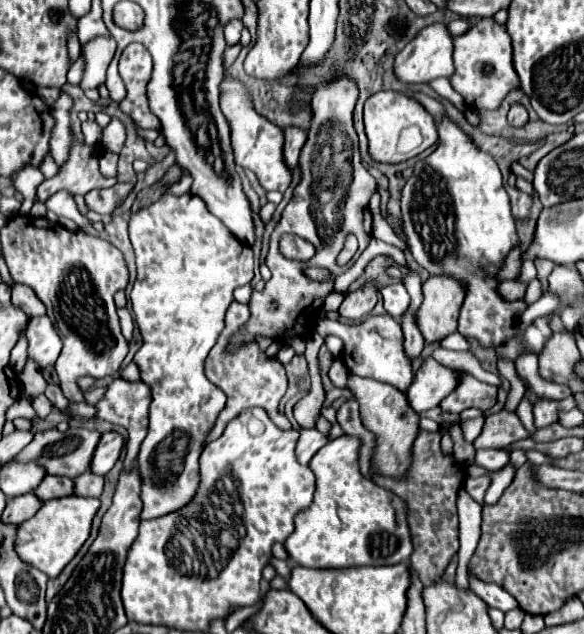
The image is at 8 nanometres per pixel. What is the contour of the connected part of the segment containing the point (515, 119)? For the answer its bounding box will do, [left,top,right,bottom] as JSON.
[507,103,529,127]

